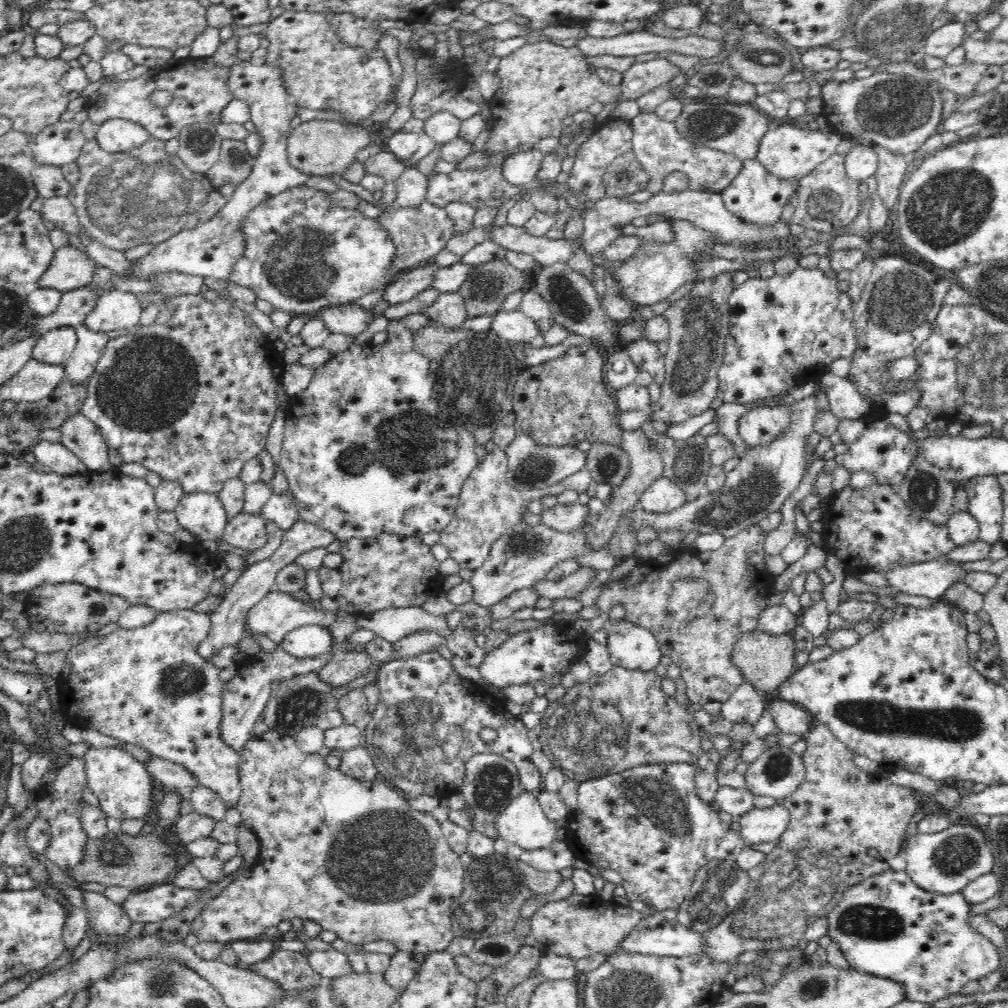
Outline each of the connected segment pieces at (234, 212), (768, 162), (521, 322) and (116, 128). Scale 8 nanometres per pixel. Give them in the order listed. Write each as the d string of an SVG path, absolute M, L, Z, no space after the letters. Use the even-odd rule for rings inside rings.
M262 62L238 63L231 68L228 87L232 89L234 98L250 103L252 121L262 135L262 150L254 160L251 173L238 184L218 214L206 222L200 221L195 227L182 229L172 238L156 245L152 252L134 261L135 276L127 279L146 280L160 272L184 272L203 278L230 279L237 263L246 253L244 220L248 214L270 197L302 185L309 178L309 174L290 166L287 159L287 136L291 130L290 122L296 116L296 104L287 97L279 72Z
M783 124L776 129L770 129L762 138L756 160L764 164L768 174L774 174L779 180L801 178L814 170L822 161L836 153L836 146L841 143L840 135L828 131L810 130L805 126L795 127Z
M501 309L493 316L492 326L488 329L494 336L508 343L522 342L528 345L530 340L539 334L536 322L526 317L519 309L514 312L504 312Z
M114 119L101 124L94 138L100 148L116 154L138 148L152 137L144 126L136 122Z

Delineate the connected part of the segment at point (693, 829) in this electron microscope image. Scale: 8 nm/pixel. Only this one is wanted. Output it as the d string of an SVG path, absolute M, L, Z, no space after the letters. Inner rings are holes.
M686 762L645 763L628 770L586 779L578 786L578 808L574 814L576 830L569 835L569 846L575 859L602 869L612 869L622 877L621 885L628 900L648 900L658 911L678 910L690 892L697 871L706 864L720 866L722 860L736 861L748 846L739 832L720 820L718 810L702 801L695 792L695 779L700 770Z

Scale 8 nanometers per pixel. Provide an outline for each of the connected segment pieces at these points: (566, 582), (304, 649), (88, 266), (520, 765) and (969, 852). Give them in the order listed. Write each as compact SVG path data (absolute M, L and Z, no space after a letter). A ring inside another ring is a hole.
M580 566L580 568L570 576L559 578L558 580L542 579L536 581L534 589L542 597L553 599L558 598L576 598L580 592L590 586L592 578L597 575L597 570L590 566Z
M317 624L304 625L289 632L281 643L296 658L323 657L332 653L336 640L329 629Z
M71 244L56 248L48 270L40 276L40 280L31 288L54 288L62 293L90 285L97 264L92 262L88 254Z
M436 648L409 659L388 660L379 670L377 684L379 701L368 719L369 724L363 730L367 737L367 751L370 752L377 771L375 782L385 780L407 798L429 795L440 800L460 792L465 780L466 762L474 754L494 753L516 766L524 791L532 793L534 797L540 794L543 777L532 761L532 741L522 720L506 711L505 702L492 692L483 690L483 685L461 678L452 662L441 656ZM484 728L492 728L496 732L496 740L492 744L486 744L480 738L480 732Z
M953 824L948 830L935 833L916 834L902 854L908 865L905 872L914 881L916 886L932 894L950 895L960 892L969 882L976 880L979 876L989 874L995 865L992 848L984 839L981 828L967 825Z

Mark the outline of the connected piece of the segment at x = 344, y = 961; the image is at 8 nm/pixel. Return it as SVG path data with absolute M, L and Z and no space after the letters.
M335 949L309 951L310 966L327 981L353 973L353 966L346 953Z

